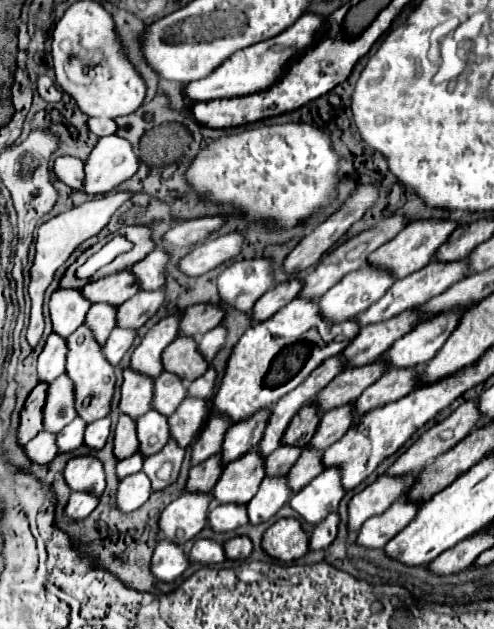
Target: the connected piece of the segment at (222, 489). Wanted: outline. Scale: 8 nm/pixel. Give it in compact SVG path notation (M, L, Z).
M254 450L242 456L242 460L234 460L234 464L222 468L212 490L212 500L218 504L248 504L264 478L262 462L262 456Z

